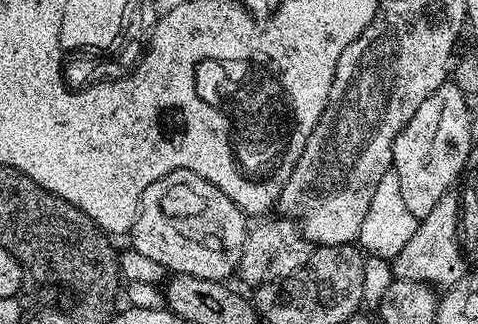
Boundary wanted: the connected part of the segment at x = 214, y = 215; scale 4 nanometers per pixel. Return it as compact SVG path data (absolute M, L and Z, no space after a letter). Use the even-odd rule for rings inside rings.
M178 169L177 171L169 171L169 175L165 175L161 179L157 179L157 183L149 183L149 187L145 187L145 191L139 200L139 210L135 216L135 226L129 234L130 248L136 249L141 255L149 255L149 259L153 259L153 263L159 265L160 270L167 271L171 269L172 274L184 273L185 275L193 275L197 279L209 279L210 281L226 282L227 276L234 274L239 268L239 260L241 259L241 251L243 244L249 232L248 214L243 213L237 207L237 203L233 203L233 199L229 199L229 195L225 191L221 191L218 185L211 182L210 179L197 175L188 169Z

